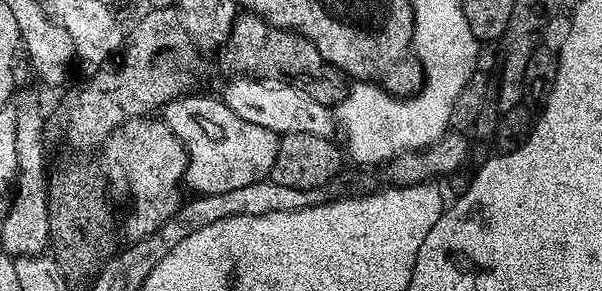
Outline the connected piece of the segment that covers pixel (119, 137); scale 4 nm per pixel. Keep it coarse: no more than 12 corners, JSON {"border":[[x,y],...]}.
{"border":[[135,117],[106,141],[148,237],[178,212],[188,152],[163,120]]}

